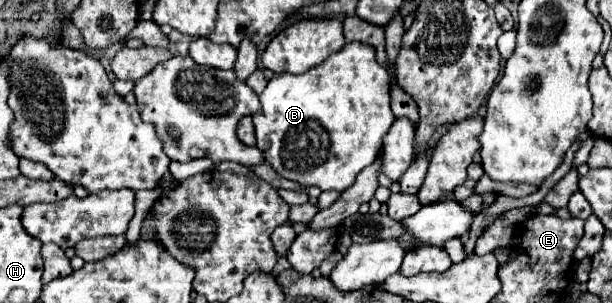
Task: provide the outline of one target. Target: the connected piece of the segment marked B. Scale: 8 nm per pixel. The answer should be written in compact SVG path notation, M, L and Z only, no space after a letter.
M361 42L345 44L339 52L331 54L325 62L305 74L275 74L259 100L263 106L253 114L253 124L257 148L263 150L265 160L279 176L321 190L347 190L357 174L375 162L381 152L381 138L395 120L391 112L389 74L379 62L375 62L375 48L363 46Z

